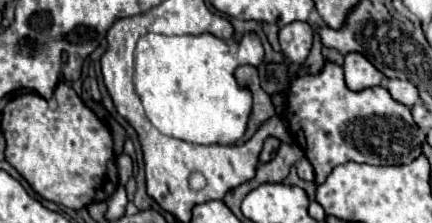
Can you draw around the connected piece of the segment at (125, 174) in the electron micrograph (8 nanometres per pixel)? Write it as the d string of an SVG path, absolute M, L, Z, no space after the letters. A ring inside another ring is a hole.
M122 153L116 158L118 173L120 173L120 183L122 183L122 186L125 186L126 181L132 177L132 159L126 153Z

